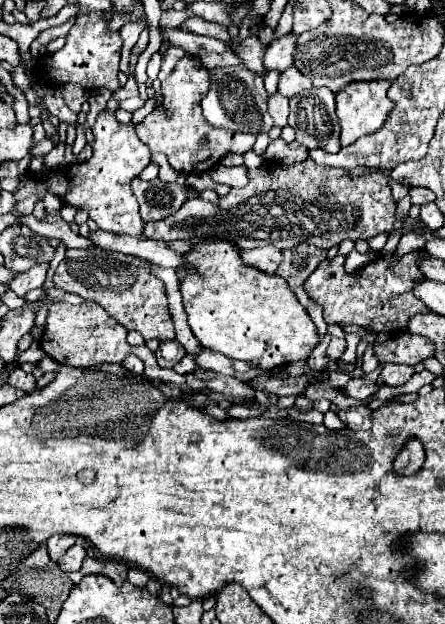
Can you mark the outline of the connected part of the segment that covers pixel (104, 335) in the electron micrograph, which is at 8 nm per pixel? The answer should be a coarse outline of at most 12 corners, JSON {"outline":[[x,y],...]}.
{"outline":[[93,301],[49,303],[41,349],[71,367],[137,355],[149,379],[185,383]]}

